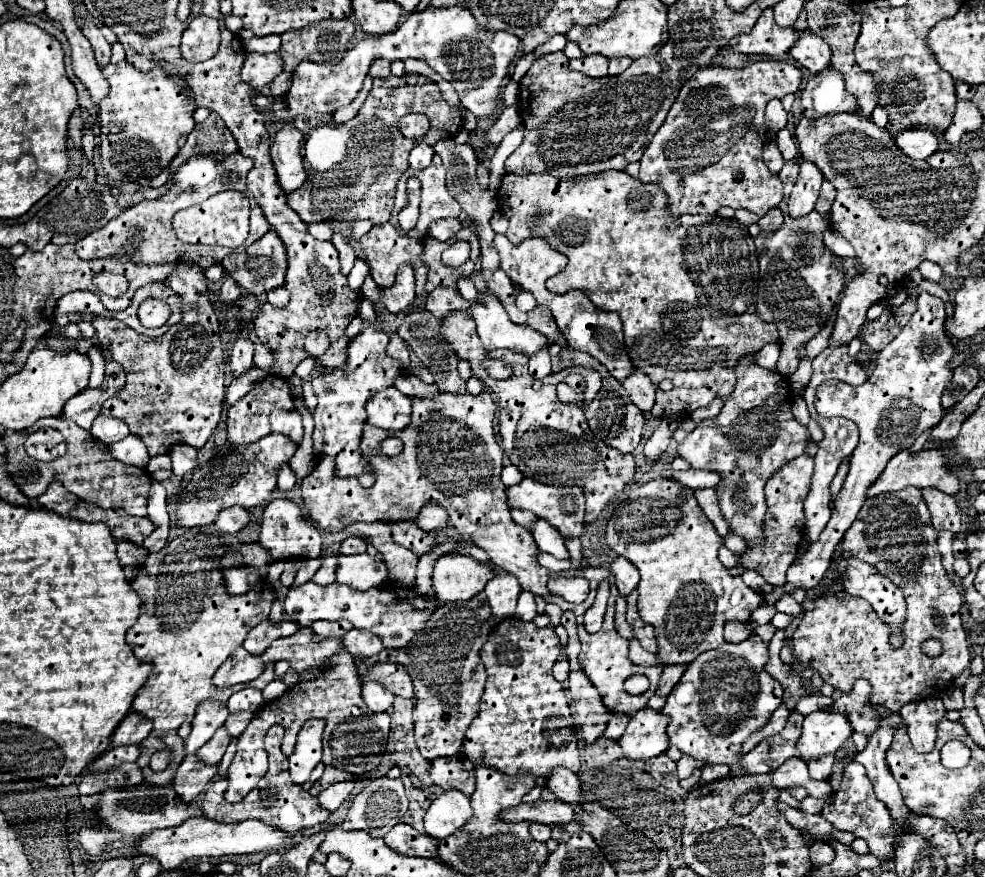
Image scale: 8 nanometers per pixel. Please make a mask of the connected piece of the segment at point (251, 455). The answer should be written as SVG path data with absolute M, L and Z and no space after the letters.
M269 434L261 438L259 442L253 442L249 446L221 446L219 452L207 460L201 462L193 474L183 478L173 478L173 480L183 480L183 484L173 484L171 488L177 488L177 526L181 528L199 528L213 524L217 514L223 508L229 506L245 506L245 508L255 508L271 498L271 492L275 490L277 482L277 470L281 464L289 462L295 450L299 448L297 442L289 442L283 434Z

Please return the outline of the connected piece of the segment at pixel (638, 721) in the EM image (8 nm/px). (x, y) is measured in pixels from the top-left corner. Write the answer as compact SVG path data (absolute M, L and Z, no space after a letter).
M645 706L635 716L631 716L625 734L619 738L625 758L629 760L649 760L663 754L669 748L667 738L669 718L665 714Z

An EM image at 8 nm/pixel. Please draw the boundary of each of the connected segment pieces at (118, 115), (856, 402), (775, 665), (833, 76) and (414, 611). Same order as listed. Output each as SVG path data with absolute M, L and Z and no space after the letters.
M125 60L103 68L103 76L111 84L109 98L99 106L99 150L107 176L121 182L155 178L169 166L195 128L193 92L179 74L167 74L161 68L143 74Z
M921 292L917 298L917 312L905 324L901 334L885 350L877 354L875 368L863 386L849 386L839 380L827 380L817 388L817 396L815 396L817 414L825 418L843 416L853 420L859 426L861 438L851 456L851 470L845 478L845 484L841 492L833 498L835 506L831 512L831 520L821 532L821 538L817 542L809 542L803 554L795 558L793 566L789 566L787 570L785 586L775 586L773 592L763 596L763 602L757 610L753 610L749 624L753 626L769 624L771 618L777 614L775 604L783 596L793 594L797 588L811 590L821 582L823 574L831 566L831 558L837 544L855 522L857 512L867 500L869 486L873 486L873 482L881 476L881 470L885 470L889 458L893 458L893 454L901 450L911 448L913 442L925 430L941 422L943 418L941 392L945 390L953 374L947 364L957 354L955 346L951 346L949 338L945 336L945 320L944 303L939 298L931 296L929 292Z
M777 630L773 640L769 642L769 662L765 666L765 670L769 670L769 674L779 680L779 684L783 686L785 694L783 694L783 704L789 708L789 710L795 710L799 698L807 696L807 688L805 688L805 682L801 678L801 674L797 674L791 666L787 666L781 658L779 658L779 652L783 648L783 642L785 642L785 632L783 630Z
M825 68L805 84L801 92L801 108L807 118L815 120L827 114L853 112L857 106L853 96L845 90L843 76L833 68Z
M305 582L301 586L291 586L283 602L285 614L291 622L299 626L311 626L315 620L349 620L357 630L369 630L377 634L387 650L401 650L413 642L413 636L427 628L427 620L433 610L439 608L439 600L431 594L419 594L415 588L405 588L399 584L383 584L371 590L355 590L351 586L333 582L329 586L319 586L315 582Z

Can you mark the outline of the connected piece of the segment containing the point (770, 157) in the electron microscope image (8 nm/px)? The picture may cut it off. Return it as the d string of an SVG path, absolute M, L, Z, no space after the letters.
M769 140L769 142L767 142L767 146L765 146L765 150L763 150L763 160L765 160L767 168L771 170L771 174L777 174L777 172L781 170L781 166L783 166L783 156L781 156L775 140Z

